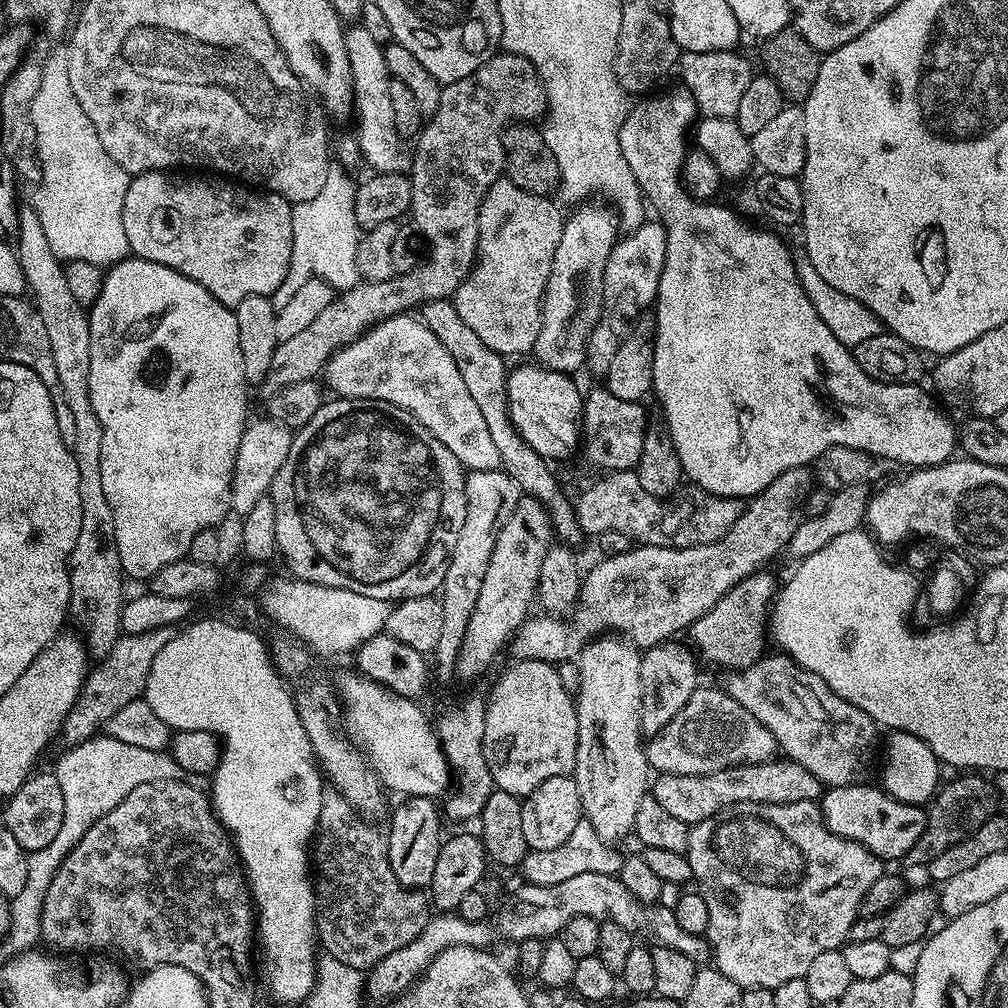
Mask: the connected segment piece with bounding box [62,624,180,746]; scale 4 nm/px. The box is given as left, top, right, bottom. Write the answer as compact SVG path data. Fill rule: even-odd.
M171 624L137 636L121 635L110 654L103 657L97 663L100 665L97 668L95 665L84 677L84 685L80 688L78 698L64 719L62 740L65 740L65 745L81 744L92 739L103 729L107 720L114 718L114 714L122 710L122 706L143 697L144 687L150 678L150 666L154 666L158 650L162 650L171 639L176 638L179 629L179 625Z

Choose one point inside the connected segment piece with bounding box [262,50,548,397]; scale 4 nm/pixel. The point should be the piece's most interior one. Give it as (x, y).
(459, 154)

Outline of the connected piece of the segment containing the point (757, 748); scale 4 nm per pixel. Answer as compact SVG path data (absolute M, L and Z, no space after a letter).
M697 686L686 706L666 722L657 736L647 741L646 751L648 767L653 773L701 776L739 764L761 764L773 759L778 749L774 734L770 734L742 702L734 702L723 687Z

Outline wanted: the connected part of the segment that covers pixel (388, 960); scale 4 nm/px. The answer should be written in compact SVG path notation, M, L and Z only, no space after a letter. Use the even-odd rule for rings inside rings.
M459 914L433 915L422 930L422 934L418 934L418 938L414 938L414 942L402 946L402 950L394 950L394 954L382 958L382 962L375 964L367 973L367 999L391 1002L403 996L430 966L432 959L438 954L442 954L447 948L466 946L467 948L487 949L490 941L488 942L488 928L486 925L487 923L484 922L479 924L466 922Z

